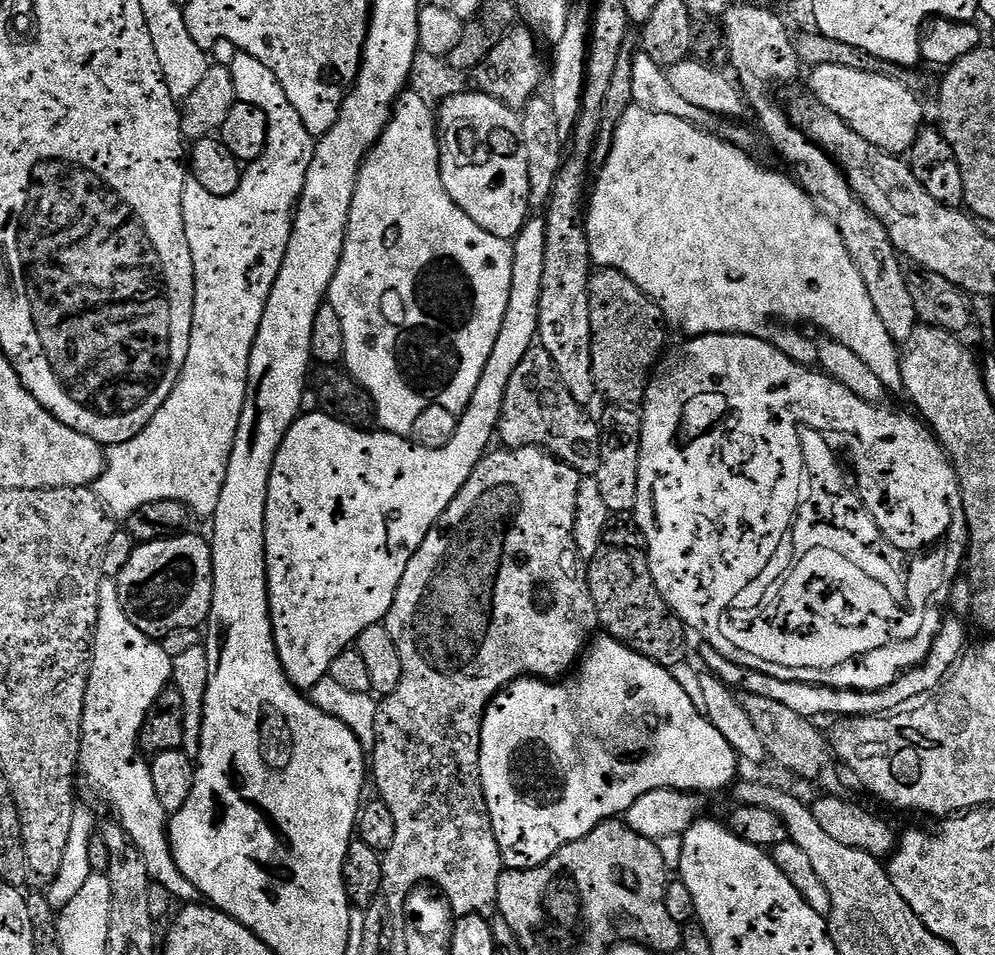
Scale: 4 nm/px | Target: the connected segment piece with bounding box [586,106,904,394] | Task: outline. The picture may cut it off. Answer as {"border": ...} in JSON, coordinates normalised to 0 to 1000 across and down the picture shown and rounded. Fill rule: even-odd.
{"border":[[[633,112],[625,119],[619,133],[615,156],[609,165],[607,175],[602,177],[599,198],[594,198],[593,213],[589,218],[589,238],[591,240],[591,265],[595,267],[596,277],[606,281],[616,281],[623,284],[637,295],[638,299],[647,305],[653,313],[658,314],[665,325],[668,340],[672,345],[680,343],[688,348],[688,353],[717,352],[718,350],[746,350],[761,352],[767,356],[775,356],[776,360],[786,371],[790,371],[798,379],[813,383],[821,380],[820,360],[812,357],[804,348],[796,343],[784,343],[776,350],[775,335],[789,335],[792,339],[817,339],[828,347],[827,351],[833,356],[846,358],[853,366],[858,366],[882,396],[892,405],[893,412],[909,410],[907,387],[905,386],[906,368],[902,357],[886,341],[886,333],[882,333],[882,325],[878,325],[878,316],[874,316],[874,307],[870,304],[870,295],[866,295],[866,287],[862,287],[862,279],[854,270],[850,258],[846,253],[846,245],[840,239],[840,231],[835,225],[829,224],[822,217],[821,210],[813,205],[795,183],[787,184],[784,180],[775,180],[767,176],[760,168],[752,164],[749,156],[733,151],[731,146],[711,142],[709,135],[702,130],[695,130],[685,124],[677,124],[673,119],[657,119],[653,115]]]}

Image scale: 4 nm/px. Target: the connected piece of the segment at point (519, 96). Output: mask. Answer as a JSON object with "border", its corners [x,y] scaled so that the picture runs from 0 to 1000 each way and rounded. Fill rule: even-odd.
{"border":[[[515,27],[504,40],[482,68],[475,71],[472,81],[477,95],[488,98],[501,107],[505,107],[516,115],[525,115],[531,106],[540,99],[539,92],[549,84],[549,59],[543,55],[544,43],[538,34],[530,27]]]}

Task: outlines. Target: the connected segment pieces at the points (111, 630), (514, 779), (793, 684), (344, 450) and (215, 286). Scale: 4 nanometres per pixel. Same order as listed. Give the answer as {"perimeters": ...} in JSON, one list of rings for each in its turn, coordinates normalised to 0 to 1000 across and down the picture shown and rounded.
{"perimeters":[[[[102,606],[98,651],[92,666],[92,701],[80,761],[78,808],[113,845],[116,862],[124,867],[133,884],[139,886],[139,894],[143,894],[154,926],[162,926],[174,943],[187,948],[198,946],[202,941],[201,933],[175,903],[169,881],[171,854],[163,848],[163,840],[159,840],[153,805],[141,781],[145,754],[157,738],[157,732],[170,719],[172,710],[173,688],[167,685],[164,673],[139,660],[139,655],[127,647],[127,639],[123,639],[123,630],[119,630],[116,606]]],[[[603,664],[590,675],[578,704],[579,708],[572,707],[558,714],[542,710],[518,712],[490,736],[490,742],[486,746],[482,765],[482,818],[492,861],[496,865],[496,877],[503,887],[503,896],[507,899],[508,910],[545,907],[545,903],[552,901],[565,886],[593,873],[593,869],[601,866],[606,859],[614,859],[630,851],[631,845],[637,838],[658,825],[680,825],[683,829],[709,831],[708,829],[724,829],[732,824],[735,826],[741,816],[739,815],[740,800],[742,801],[740,786],[734,781],[734,777],[730,777],[730,773],[726,773],[726,769],[722,769],[722,764],[718,764],[712,751],[697,739],[693,728],[685,723],[685,718],[677,712],[672,701],[653,693],[653,689],[633,681],[616,666]]],[[[956,643],[950,644],[938,670],[938,676],[928,694],[910,703],[908,707],[902,708],[899,714],[892,720],[878,725],[848,724],[845,720],[821,719],[819,716],[796,713],[784,706],[775,708],[772,705],[775,703],[772,702],[759,704],[759,698],[749,698],[747,695],[741,695],[736,691],[729,690],[726,685],[715,681],[709,682],[708,691],[712,694],[709,695],[711,703],[723,708],[729,716],[737,721],[747,723],[754,727],[766,727],[766,731],[775,731],[777,735],[786,735],[786,739],[791,739],[794,743],[813,752],[821,752],[820,750],[836,750],[835,752],[886,750],[908,742],[910,739],[916,738],[922,731],[932,730],[944,720],[945,715],[952,710],[954,704],[957,703],[959,696],[962,695],[971,682],[974,670],[969,653],[970,650],[966,646]]],[[[532,225],[525,241],[514,252],[515,257],[515,282],[513,283],[513,312],[509,319],[509,329],[505,332],[505,346],[501,346],[501,355],[496,358],[496,366],[492,366],[492,376],[488,378],[488,387],[484,387],[484,396],[480,396],[480,408],[476,408],[476,417],[461,432],[456,450],[456,459],[448,463],[440,471],[425,469],[415,465],[413,460],[397,457],[395,452],[377,450],[378,452],[366,452],[365,447],[355,446],[348,442],[340,442],[335,436],[329,436],[327,431],[315,429],[307,430],[298,436],[297,441],[291,446],[287,459],[283,459],[283,467],[279,467],[279,475],[275,480],[275,488],[271,492],[271,509],[267,521],[267,542],[265,543],[265,579],[267,580],[267,593],[269,594],[269,646],[273,648],[273,663],[279,681],[279,689],[285,698],[291,715],[303,723],[313,723],[322,711],[330,706],[332,693],[340,689],[340,685],[355,677],[358,669],[372,655],[383,652],[386,644],[392,639],[396,630],[396,622],[400,618],[400,609],[404,609],[404,601],[408,601],[408,593],[414,581],[424,572],[428,559],[438,550],[440,542],[456,526],[460,513],[468,509],[472,496],[480,488],[480,484],[491,472],[490,464],[496,461],[503,446],[503,430],[509,413],[509,404],[513,404],[513,392],[521,384],[521,379],[529,375],[541,356],[541,316],[545,312],[545,279],[549,276],[549,237],[546,225]]],[[[249,63],[244,66],[234,66],[232,68],[237,103],[240,108],[254,109],[259,115],[263,115],[263,119],[267,119],[267,128],[269,129],[267,153],[262,163],[258,168],[252,169],[244,177],[241,194],[239,199],[235,199],[235,203],[216,205],[207,199],[203,199],[203,194],[199,190],[192,186],[186,187],[185,198],[183,199],[183,228],[187,237],[187,253],[191,253],[191,270],[195,272],[195,329],[193,330],[193,345],[191,346],[191,366],[187,371],[187,379],[179,392],[179,400],[175,404],[175,408],[171,408],[171,417],[167,417],[167,421],[163,421],[163,425],[155,434],[155,438],[151,438],[148,446],[138,457],[131,459],[131,463],[115,465],[108,470],[105,494],[97,501],[94,514],[98,523],[104,526],[105,533],[117,542],[127,542],[131,538],[135,538],[135,534],[147,530],[147,526],[159,526],[160,524],[178,524],[189,531],[189,535],[194,541],[206,540],[206,542],[212,542],[217,539],[219,534],[219,521],[223,517],[223,505],[227,505],[227,492],[231,484],[235,459],[239,454],[239,442],[243,434],[243,425],[247,421],[251,366],[255,362],[255,354],[259,350],[259,341],[263,337],[263,325],[267,325],[267,312],[271,312],[275,291],[279,291],[279,283],[285,273],[287,258],[291,253],[291,245],[293,244],[295,219],[302,212],[302,204],[308,191],[308,178],[312,178],[312,170],[318,156],[318,147],[312,140],[312,136],[308,136],[304,124],[299,124],[299,115],[295,115],[291,111],[291,103],[287,103],[287,94],[283,94],[279,82],[275,82],[275,77],[271,73],[267,73],[267,69],[263,69],[263,65]]]]}

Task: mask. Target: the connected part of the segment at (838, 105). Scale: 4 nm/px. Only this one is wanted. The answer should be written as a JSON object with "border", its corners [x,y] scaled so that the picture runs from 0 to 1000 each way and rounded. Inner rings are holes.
{"border":[[[822,69],[815,72],[814,79],[816,81],[813,82],[811,91],[816,99],[821,101],[830,111],[834,111],[834,115],[838,115],[838,119],[842,119],[842,124],[846,124],[846,128],[854,132],[854,136],[862,136],[862,140],[866,140],[870,149],[897,161],[909,161],[916,156],[930,129],[929,113],[921,102],[922,97],[912,92],[902,81],[888,80],[885,75],[854,73],[850,69]]]}

